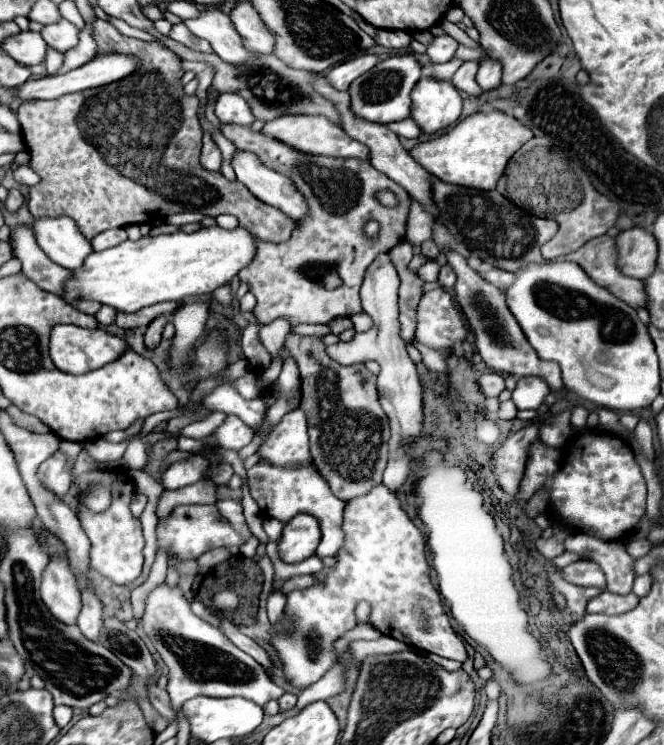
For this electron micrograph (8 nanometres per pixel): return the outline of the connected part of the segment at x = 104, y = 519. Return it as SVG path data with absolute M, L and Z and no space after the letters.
M127 478L127 482L123 482L127 486L123 486L123 490L113 490L111 492L111 506L105 512L91 512L87 510L83 504L79 504L79 522L85 530L85 534L91 540L91 550L89 550L89 558L91 558L91 568L97 568L97 572L101 572L103 576L109 576L109 580L113 580L115 584L129 584L133 582L143 568L143 534L141 534L141 522L133 518L129 504L133 498L133 482Z

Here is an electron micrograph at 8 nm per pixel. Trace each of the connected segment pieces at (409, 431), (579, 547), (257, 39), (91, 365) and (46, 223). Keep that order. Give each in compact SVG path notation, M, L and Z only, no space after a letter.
M387 254L377 256L377 260L367 268L365 280L363 280L363 286L361 286L361 304L363 304L363 310L367 310L367 314L371 314L373 328L363 332L363 334L355 334L355 338L347 344L327 346L329 356L333 360L337 360L339 364L343 364L343 366L357 364L357 362L367 362L367 360L375 360L375 362L381 364L377 390L379 390L381 408L385 410L385 414L389 418L389 426L391 426L389 462L387 462L385 474L383 474L383 484L391 492L399 492L401 486L405 484L405 480L411 474L413 460L405 454L401 442L405 442L405 438L421 436L421 428L423 428L423 386L419 382L417 366L409 358L405 342L399 336L397 288L399 288L399 276L397 276L397 270L391 264L389 256Z
M569 534L565 550L587 556L597 562L607 578L607 590L613 594L629 594L633 588L633 558L619 542L603 542L585 534Z
M241 2L231 12L231 22L235 24L241 38L245 38L245 48L253 48L261 54L273 54L273 34L265 28L261 16L251 2Z
M59 324L51 330L51 346L49 346L49 354L53 364L57 364L57 368L61 372L69 372L69 374L85 374L91 370L97 370L109 362L113 362L113 358L117 358L123 350L127 350L125 340L107 334L101 328L79 328L79 326L69 326L69 324Z
M69 216L35 218L33 232L39 248L59 266L75 270L83 264L85 256L93 252L89 240L79 232Z

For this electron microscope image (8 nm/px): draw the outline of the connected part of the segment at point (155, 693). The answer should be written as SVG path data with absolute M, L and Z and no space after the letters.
M149 684L147 698L149 698L149 702L155 706L155 710L159 714L163 714L169 722L173 720L173 712L169 712L169 696L167 696L165 690L161 690L157 684Z

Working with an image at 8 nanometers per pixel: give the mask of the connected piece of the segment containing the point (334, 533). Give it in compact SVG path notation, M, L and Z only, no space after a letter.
M259 460L253 468L247 470L247 484L253 500L259 500L261 514L287 522L291 520L291 516L297 516L299 512L307 512L307 514L313 514L317 520L321 520L321 532L323 532L321 556L323 558L337 556L337 552L343 548L345 534L341 530L341 524L343 524L345 502L331 492L327 480L313 466L281 468L281 466L273 466L269 460Z

